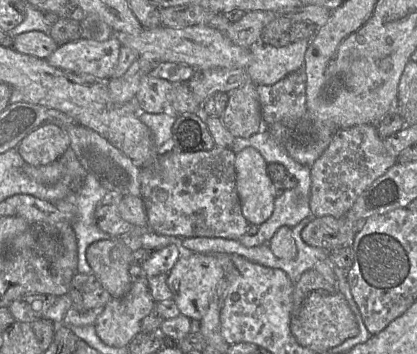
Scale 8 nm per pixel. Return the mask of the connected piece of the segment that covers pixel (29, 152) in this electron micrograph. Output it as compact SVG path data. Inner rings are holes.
M42 125L24 137L17 150L33 166L44 166L58 160L70 148L66 131L57 125Z

